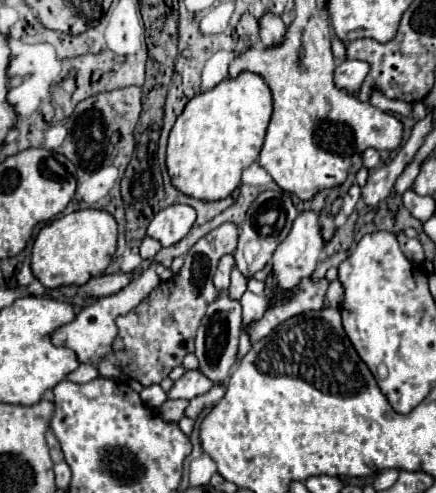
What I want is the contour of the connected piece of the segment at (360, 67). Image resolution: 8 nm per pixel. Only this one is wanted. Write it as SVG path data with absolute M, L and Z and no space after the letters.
M343 60L335 68L335 86L347 92L357 92L369 72L369 64L363 60Z

